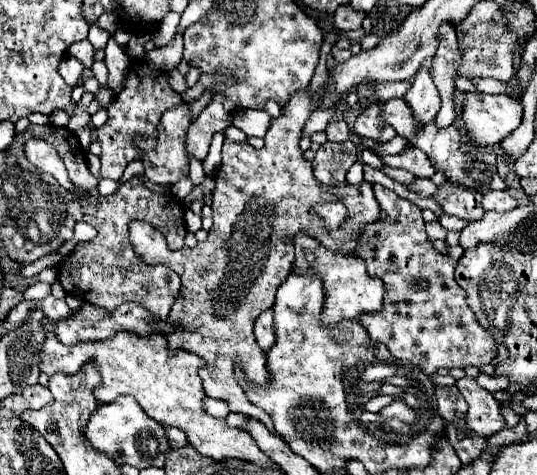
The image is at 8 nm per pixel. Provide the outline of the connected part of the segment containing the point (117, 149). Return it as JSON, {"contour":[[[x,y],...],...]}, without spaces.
{"contour":[[[135,61],[131,65],[125,89],[115,97],[115,101],[109,105],[109,119],[103,127],[97,129],[97,141],[101,143],[101,177],[109,179],[121,179],[125,167],[139,157],[139,149],[135,149],[133,135],[135,133],[149,133],[155,135],[155,127],[161,119],[161,115],[179,105],[181,97],[169,87],[167,79],[161,75],[161,71],[149,67],[143,61]]]}

